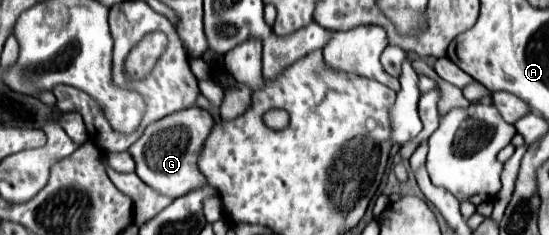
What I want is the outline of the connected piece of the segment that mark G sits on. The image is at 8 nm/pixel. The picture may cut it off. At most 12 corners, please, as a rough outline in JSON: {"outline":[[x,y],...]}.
{"outline":[[190,107],[128,149],[136,175],[178,199],[206,177],[196,159],[214,125]]}

